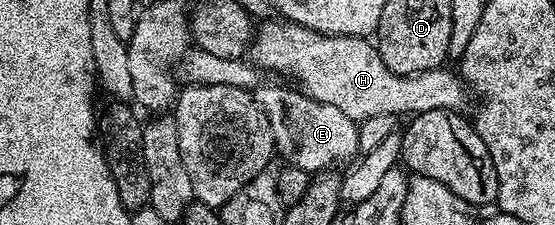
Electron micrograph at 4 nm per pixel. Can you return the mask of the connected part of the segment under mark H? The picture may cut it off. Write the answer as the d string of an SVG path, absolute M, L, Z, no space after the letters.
M275 18L263 21L255 29L250 45L250 60L261 70L273 68L284 76L289 76L312 100L326 102L326 106L335 106L350 119L357 122L370 118L374 114L390 114L397 118L408 118L426 110L444 108L448 112L463 109L466 85L455 71L447 72L447 67L431 68L425 72L415 72L412 76L399 76L382 62L380 52L371 39L363 36L327 36L321 32L296 24L293 20Z

